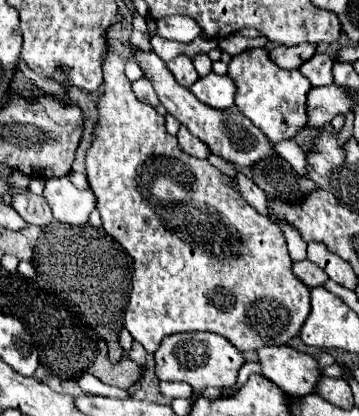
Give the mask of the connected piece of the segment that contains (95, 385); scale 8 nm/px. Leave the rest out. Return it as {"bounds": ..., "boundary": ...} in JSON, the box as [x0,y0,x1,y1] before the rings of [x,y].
{"bounds":[76,374,128,398],"boundary":[[[82,374],[80,378],[76,378],[76,384],[88,394],[98,394],[98,396],[102,394],[102,396],[114,396],[114,398],[126,398],[128,396],[126,390],[120,390],[120,388],[114,388],[114,386],[106,386],[92,374]]]}

